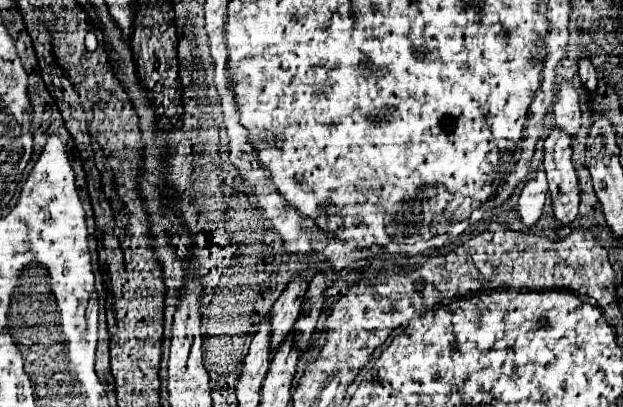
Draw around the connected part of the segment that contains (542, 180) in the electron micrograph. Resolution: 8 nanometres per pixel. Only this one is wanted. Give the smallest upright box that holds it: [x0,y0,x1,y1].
[519,170,547,228]

